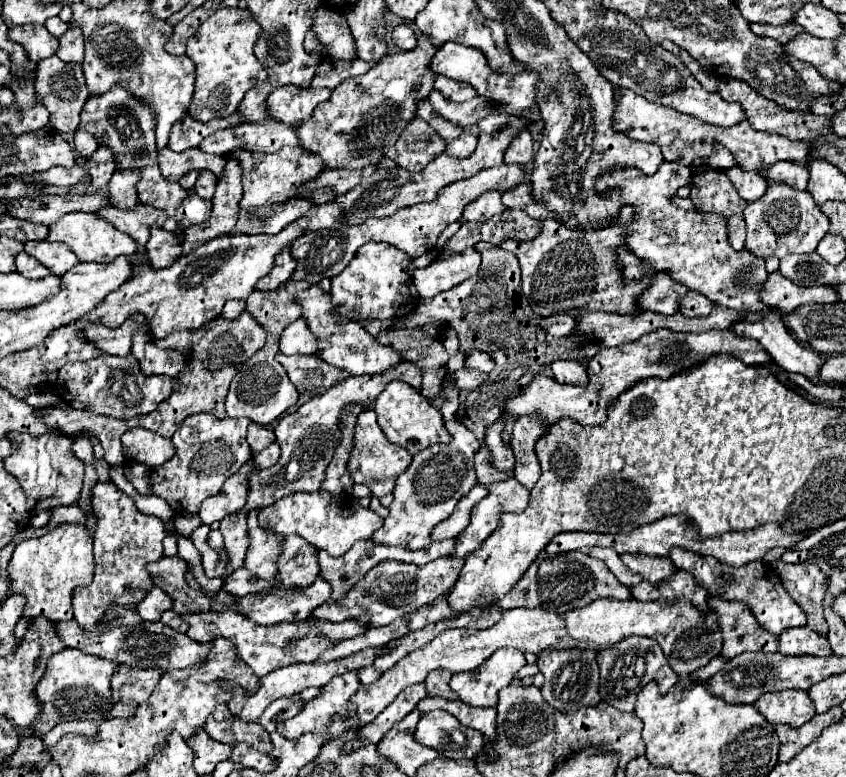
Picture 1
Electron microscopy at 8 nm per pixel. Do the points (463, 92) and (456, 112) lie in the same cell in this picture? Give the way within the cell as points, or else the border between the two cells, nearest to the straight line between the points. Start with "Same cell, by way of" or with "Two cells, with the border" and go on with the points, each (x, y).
Two cells, with the border (434, 88), (438, 89), (447, 99), (449, 99), (449, 101), (454, 101), (455, 103), (464, 103), (470, 101), (478, 95)

